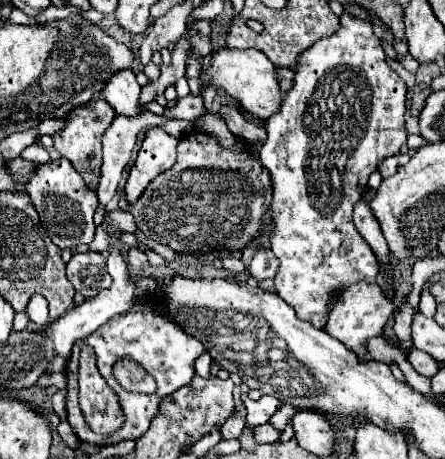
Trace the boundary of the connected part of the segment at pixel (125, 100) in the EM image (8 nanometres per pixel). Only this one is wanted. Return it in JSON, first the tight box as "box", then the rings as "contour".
{"box":[102,70,164,116],"contour":[[[122,70],[114,74],[106,82],[102,96],[120,116],[136,116],[144,110],[150,110],[154,114],[164,114],[164,108],[160,104],[140,104],[140,84],[136,82],[132,70]]]}

